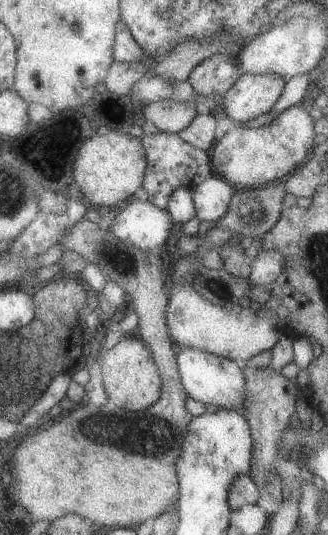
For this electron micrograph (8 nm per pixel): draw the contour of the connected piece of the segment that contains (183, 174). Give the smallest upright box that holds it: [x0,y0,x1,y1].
[142,131,213,211]

